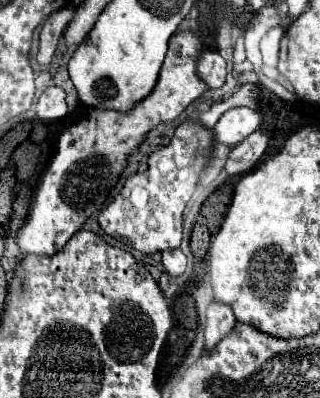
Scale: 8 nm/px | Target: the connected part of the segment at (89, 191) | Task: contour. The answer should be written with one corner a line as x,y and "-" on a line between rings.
186,30
172,36
160,78
148,98
138,102
130,112
88,112
78,124
62,132
58,138
58,152
40,174
28,218
18,232
16,244
20,256
52,256
60,252
72,234
82,228
88,216
96,214
106,202
112,186
118,182
118,176
126,166
128,156
144,142
146,134
158,126
158,122
178,118
190,102
208,90
208,86
196,76
196,58
200,50
202,42
198,40
198,34

